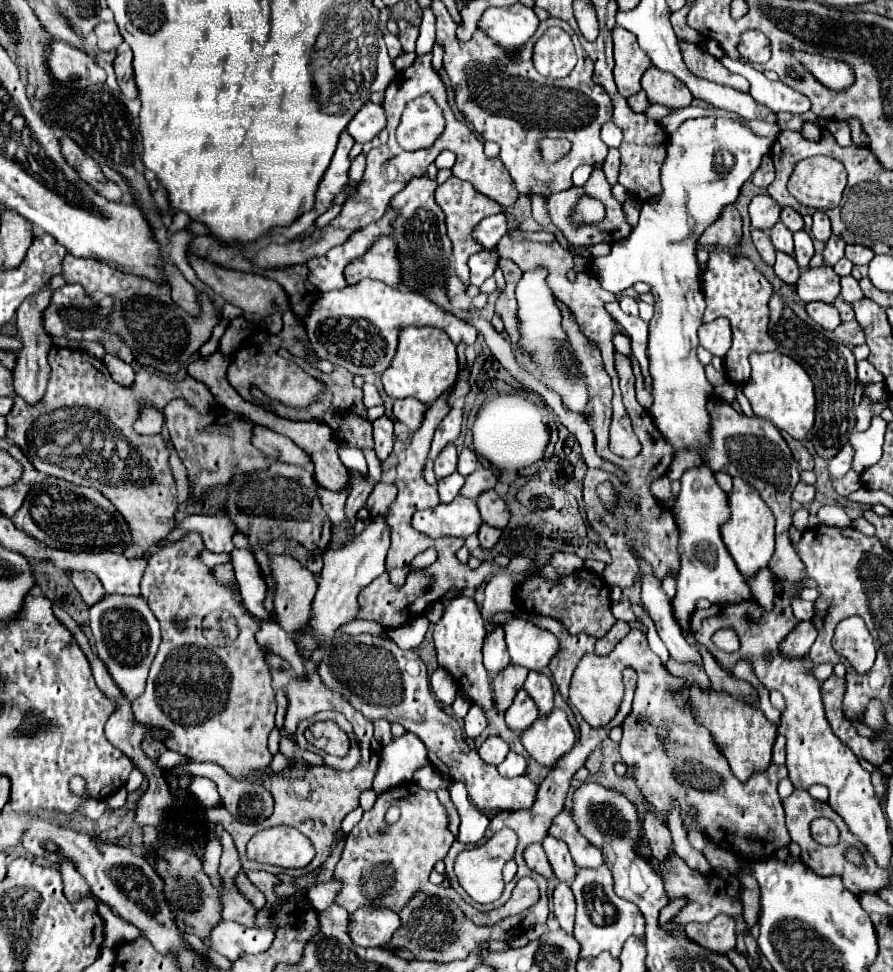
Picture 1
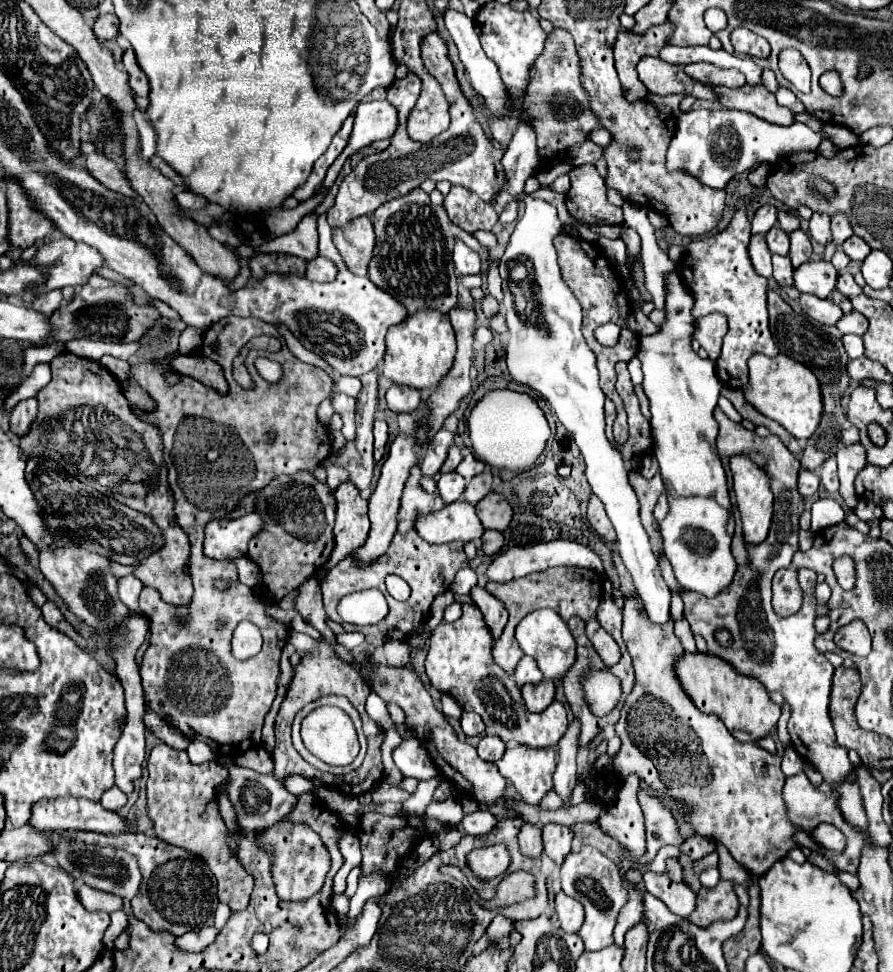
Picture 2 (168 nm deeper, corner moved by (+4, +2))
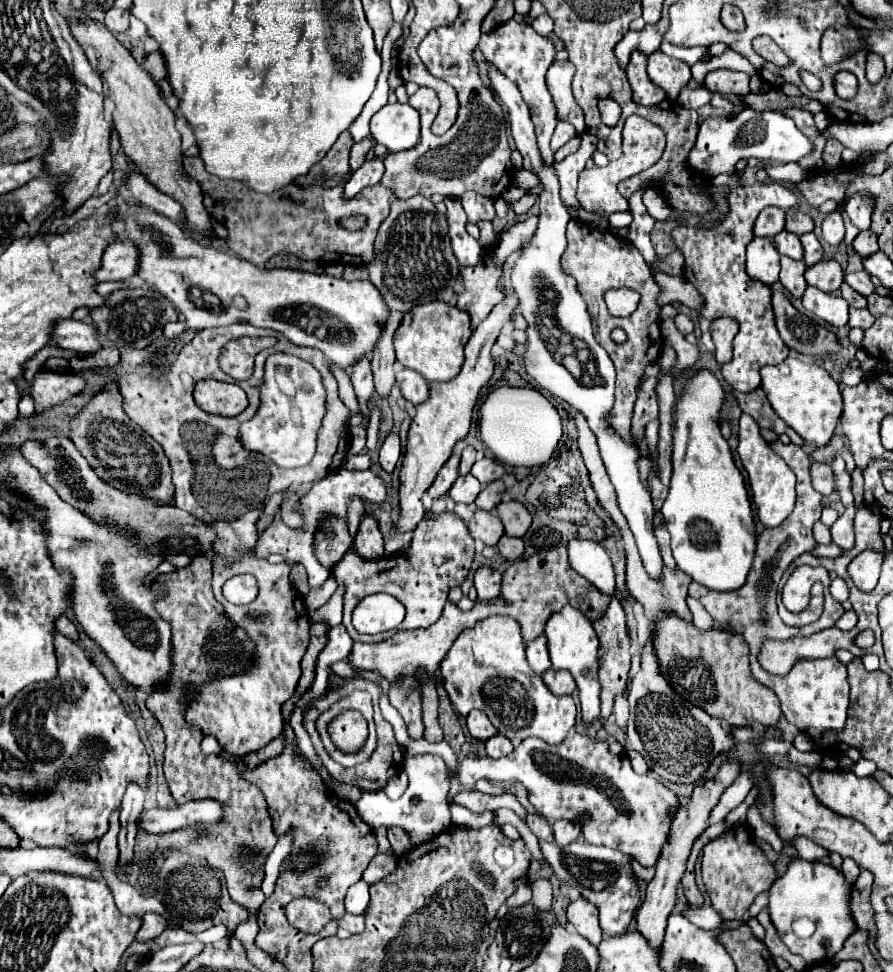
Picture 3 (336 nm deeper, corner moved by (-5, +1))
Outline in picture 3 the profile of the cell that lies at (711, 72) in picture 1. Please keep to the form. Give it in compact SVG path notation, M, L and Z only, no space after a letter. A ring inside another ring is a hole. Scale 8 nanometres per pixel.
M714 70L706 74L706 88L720 94L748 94L750 92L750 76L736 70Z

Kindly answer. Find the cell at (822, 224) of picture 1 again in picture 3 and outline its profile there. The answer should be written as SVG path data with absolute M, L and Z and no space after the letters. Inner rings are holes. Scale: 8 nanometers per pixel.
M834 210L832 214L828 214L822 222L822 236L828 244L838 246L844 238L844 218L838 210Z

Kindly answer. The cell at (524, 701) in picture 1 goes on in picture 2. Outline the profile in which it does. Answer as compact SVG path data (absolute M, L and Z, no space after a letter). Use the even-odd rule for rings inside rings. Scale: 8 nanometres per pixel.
M543 679L539 683L527 683L527 685L523 685L521 691L523 691L527 709L533 713L543 711L555 699L555 683L549 679Z

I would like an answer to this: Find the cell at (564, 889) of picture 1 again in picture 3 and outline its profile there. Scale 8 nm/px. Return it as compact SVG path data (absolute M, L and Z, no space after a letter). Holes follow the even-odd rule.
M584 898L570 902L566 908L566 916L568 916L568 922L574 924L576 932L584 936L588 942L592 942L594 946L602 940L602 930L598 924L598 910L592 902L586 902Z

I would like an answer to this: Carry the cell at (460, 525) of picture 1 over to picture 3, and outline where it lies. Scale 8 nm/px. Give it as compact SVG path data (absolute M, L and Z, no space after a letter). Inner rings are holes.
M476 510L474 516L468 520L468 530L474 540L480 540L486 546L496 546L498 538L504 534L502 522L486 510Z

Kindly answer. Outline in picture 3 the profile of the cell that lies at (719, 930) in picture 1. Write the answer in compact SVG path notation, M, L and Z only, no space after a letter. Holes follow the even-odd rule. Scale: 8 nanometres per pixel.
M736 826L732 828L732 832L714 838L704 846L702 880L712 908L726 920L740 920L752 906L754 898L762 890L766 890L774 882L774 878L776 872L772 862L768 862L760 848L754 846L754 842L750 840L750 830L744 826Z

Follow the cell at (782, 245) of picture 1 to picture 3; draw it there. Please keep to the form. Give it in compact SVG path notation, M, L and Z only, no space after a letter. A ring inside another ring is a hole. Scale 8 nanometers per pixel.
M782 230L776 238L774 238L774 246L782 256L790 256L794 260L802 260L804 250L800 244L800 238L788 230Z

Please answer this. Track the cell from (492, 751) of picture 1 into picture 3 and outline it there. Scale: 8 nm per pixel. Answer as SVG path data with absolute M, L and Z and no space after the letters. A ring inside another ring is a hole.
M496 734L490 740L486 740L486 754L490 758L502 758L502 756L510 754L512 750L514 750L512 742L506 736L502 736L502 734Z

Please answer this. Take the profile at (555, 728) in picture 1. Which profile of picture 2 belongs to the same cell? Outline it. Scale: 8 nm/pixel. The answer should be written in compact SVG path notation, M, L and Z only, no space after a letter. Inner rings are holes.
M463 603L463 615L453 623L435 627L429 639L429 655L425 661L431 685L445 695L451 695L465 711L481 715L487 729L499 735L505 743L521 743L531 747L553 747L567 731L567 713L561 701L553 701L541 713L525 709L521 687L493 661L493 635L473 603Z

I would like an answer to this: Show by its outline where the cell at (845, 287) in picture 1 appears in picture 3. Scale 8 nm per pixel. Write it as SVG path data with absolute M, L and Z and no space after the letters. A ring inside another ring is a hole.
M852 272L852 274L846 274L846 282L850 288L854 288L858 294L862 296L870 296L874 292L874 284L870 280L870 274L868 272Z

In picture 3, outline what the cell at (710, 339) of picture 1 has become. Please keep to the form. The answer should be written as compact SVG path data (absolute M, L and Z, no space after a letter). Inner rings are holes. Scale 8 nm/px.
M716 318L710 324L710 334L712 340L716 344L716 360L718 364L726 364L732 358L732 340L738 334L738 322L734 322L732 318Z

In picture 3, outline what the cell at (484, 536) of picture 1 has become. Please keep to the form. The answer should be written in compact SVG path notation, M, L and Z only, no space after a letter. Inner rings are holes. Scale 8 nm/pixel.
M502 536L500 538L500 542L498 542L498 552L500 552L500 556L504 558L504 560L508 560L508 562L514 562L514 560L518 560L520 556L522 556L522 552L524 552L524 542L522 542L522 538L512 538L512 536Z

